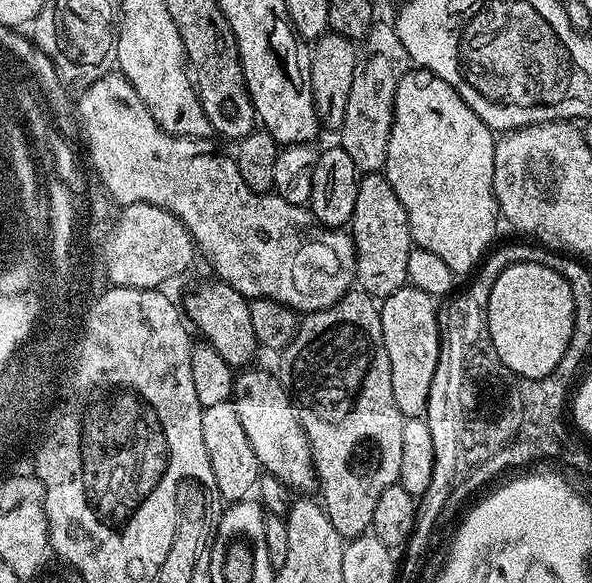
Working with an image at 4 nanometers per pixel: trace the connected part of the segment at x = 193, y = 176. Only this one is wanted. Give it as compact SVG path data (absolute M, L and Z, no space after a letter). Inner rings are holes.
M111 71L105 73L99 81L85 86L81 93L82 98L77 98L76 101L76 112L80 118L80 137L81 140L86 140L86 149L90 152L90 165L94 168L95 175L102 180L103 187L110 192L108 194L109 200L122 207L155 205L179 217L186 225L190 236L194 238L197 252L201 256L203 253L210 260L210 265L214 268L213 276L217 280L223 281L226 285L231 285L232 288L240 291L242 296L247 299L267 297L276 303L288 306L302 315L332 307L344 294L351 292L352 286L356 281L356 251L354 250L354 238L350 236L349 232L342 229L326 228L325 225L321 225L314 218L314 214L310 212L306 205L293 206L292 203L286 203L284 199L278 197L273 191L269 193L252 191L252 187L248 187L248 183L244 183L244 179L240 176L238 164L235 163L233 156L227 155L225 157L220 150L213 149L209 145L209 140L199 139L196 136L171 136L163 132L157 121L153 119L153 115L149 113L148 107L141 101L136 87L126 77L123 77L120 72Z

